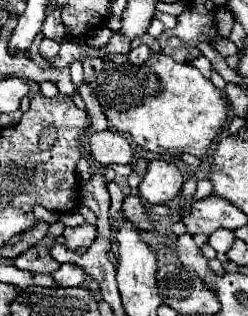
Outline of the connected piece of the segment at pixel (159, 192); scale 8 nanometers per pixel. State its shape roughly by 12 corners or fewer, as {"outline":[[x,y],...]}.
{"outline":[[150,160],[138,192],[168,204],[184,178],[174,162]]}

